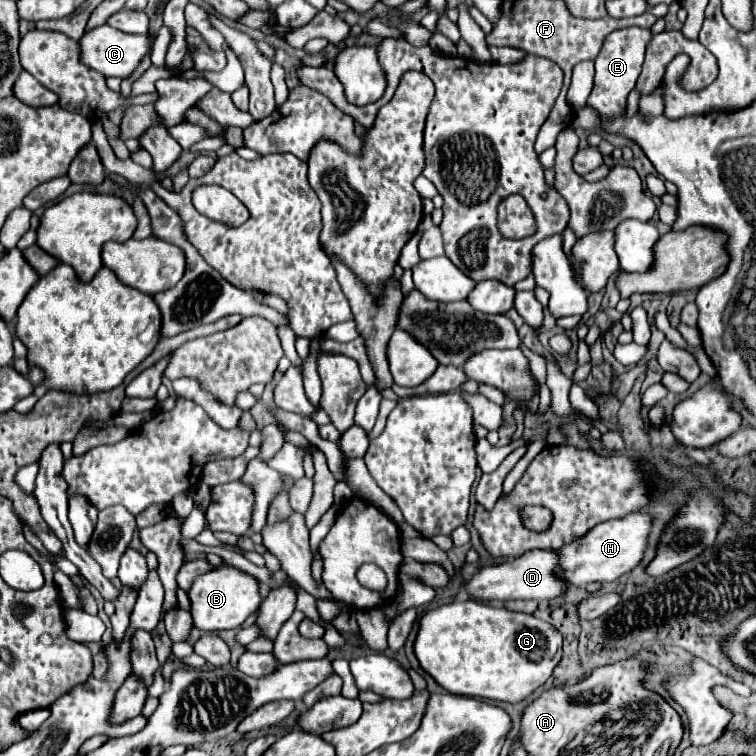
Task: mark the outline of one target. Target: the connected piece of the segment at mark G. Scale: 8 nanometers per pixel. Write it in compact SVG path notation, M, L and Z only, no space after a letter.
M468 599L452 601L448 605L428 611L420 619L420 629L414 641L414 653L420 667L430 677L434 677L434 681L448 693L518 703L524 701L536 687L546 683L554 667L560 663L562 635L554 625L536 619L534 615L514 613L504 607L494 607Z

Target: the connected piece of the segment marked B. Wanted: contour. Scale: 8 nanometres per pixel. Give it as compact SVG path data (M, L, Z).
M220 565L204 575L198 575L188 591L190 597L190 615L194 629L200 631L222 631L222 629L236 629L240 627L260 605L258 595L258 581L236 569Z

